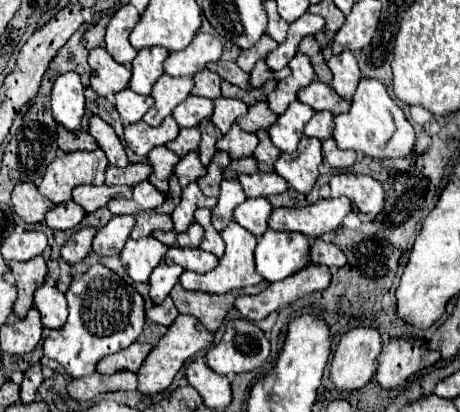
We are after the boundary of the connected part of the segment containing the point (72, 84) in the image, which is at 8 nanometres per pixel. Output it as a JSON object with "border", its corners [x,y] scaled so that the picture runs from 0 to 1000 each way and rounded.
{"border":[[[148,172],[122,187],[113,211],[113,279],[148,318],[174,313],[183,279],[183,211],[170,177]]]}

